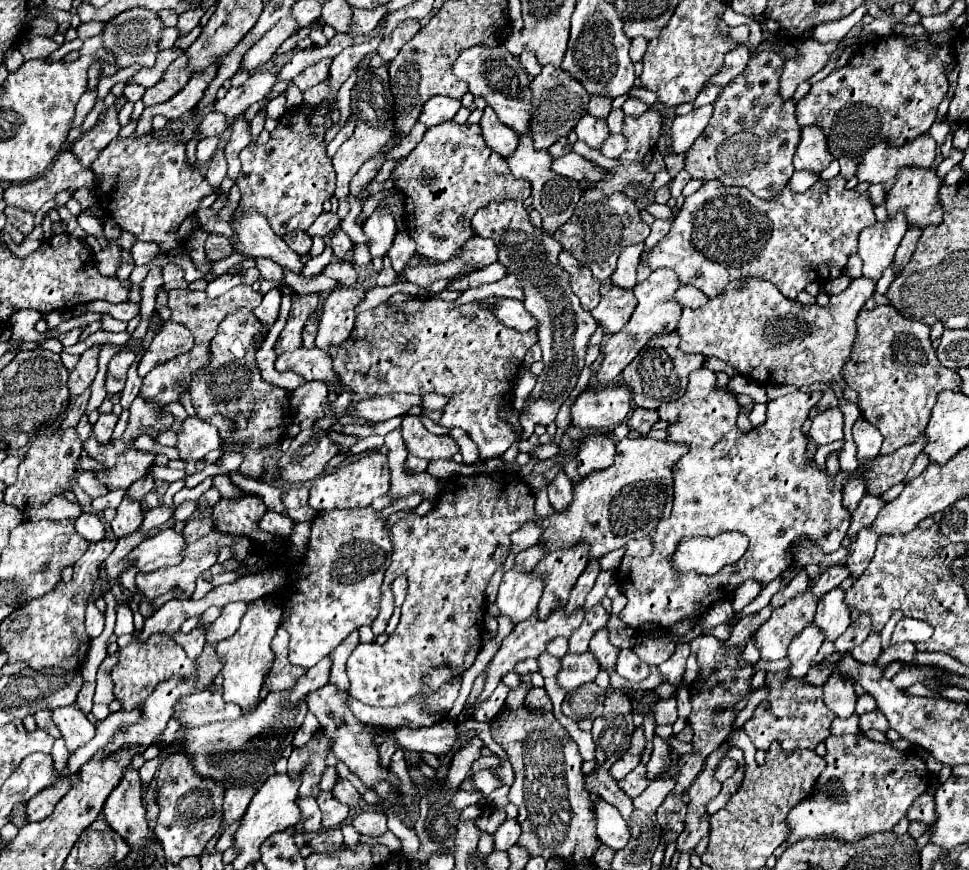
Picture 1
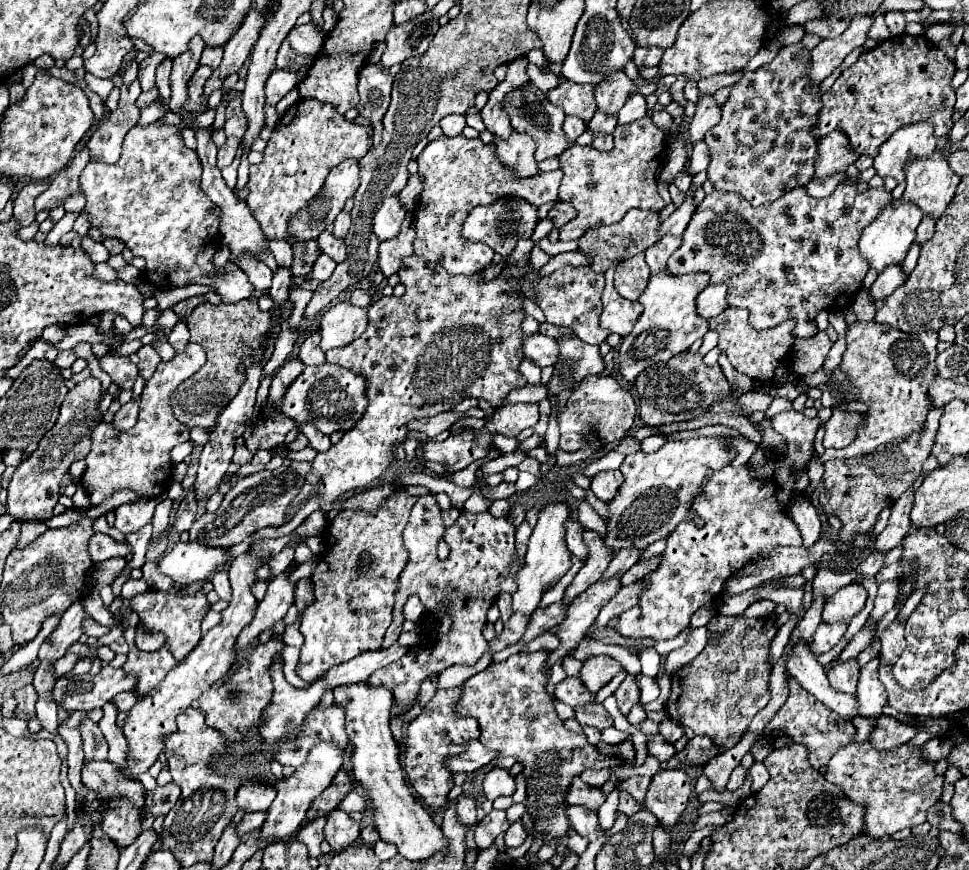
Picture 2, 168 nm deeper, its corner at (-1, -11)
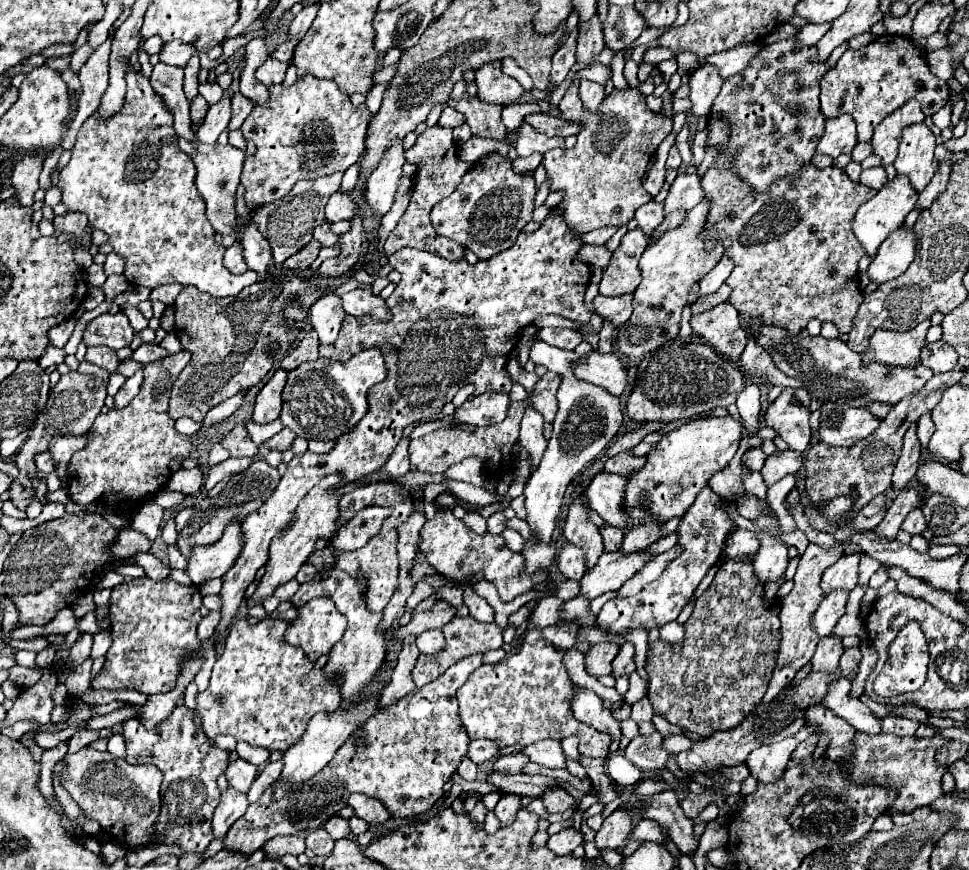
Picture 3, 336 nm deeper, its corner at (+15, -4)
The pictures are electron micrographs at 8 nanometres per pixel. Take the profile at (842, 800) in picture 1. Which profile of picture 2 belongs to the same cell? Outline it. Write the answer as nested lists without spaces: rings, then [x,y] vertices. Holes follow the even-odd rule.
[[[868,741],[838,749],[824,777],[842,787],[846,799],[864,807],[864,833],[876,839],[924,823],[928,809],[940,799],[944,783],[944,777],[936,775],[930,763],[922,761],[920,747],[900,745],[890,751],[876,751]]]

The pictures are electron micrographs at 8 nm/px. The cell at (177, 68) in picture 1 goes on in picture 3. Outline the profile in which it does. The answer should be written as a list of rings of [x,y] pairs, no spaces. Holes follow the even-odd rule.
[[[192,56],[184,68],[184,92],[188,100],[192,100],[198,94],[198,72],[200,72],[200,60],[198,56]]]

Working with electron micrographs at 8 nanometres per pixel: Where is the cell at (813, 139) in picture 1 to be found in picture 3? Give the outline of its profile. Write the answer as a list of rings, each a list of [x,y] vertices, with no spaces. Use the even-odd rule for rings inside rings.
[[[840,114],[836,118],[826,120],[826,132],[818,144],[818,152],[838,158],[840,154],[850,154],[856,142],[858,138],[854,118],[850,114]]]

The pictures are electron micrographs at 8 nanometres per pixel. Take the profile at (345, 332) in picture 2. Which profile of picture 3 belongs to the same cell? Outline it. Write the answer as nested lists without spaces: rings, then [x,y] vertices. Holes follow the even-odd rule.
[[[336,294],[322,296],[310,308],[310,322],[320,338],[320,344],[332,344],[332,340],[336,340],[344,318],[346,318],[346,312],[342,308],[342,300]]]

